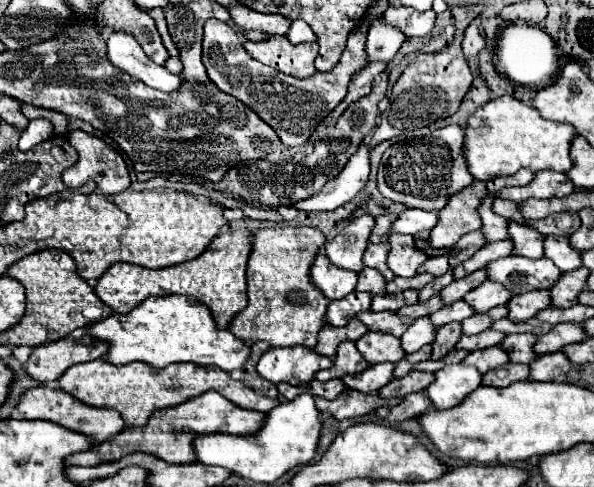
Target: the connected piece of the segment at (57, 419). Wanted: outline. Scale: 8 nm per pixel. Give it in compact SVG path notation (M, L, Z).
M39 386L39 388L31 388L23 394L17 410L27 418L27 420L49 420L49 422L55 422L59 426L65 426L73 432L79 432L79 434L85 434L97 442L105 442L105 440L111 440L113 436L117 436L119 432L123 432L127 428L127 424L123 422L121 414L117 410L111 410L111 408L95 408L95 406L89 406L81 400L77 400L75 396L63 392L63 390L53 390L53 388L47 388L47 386Z

